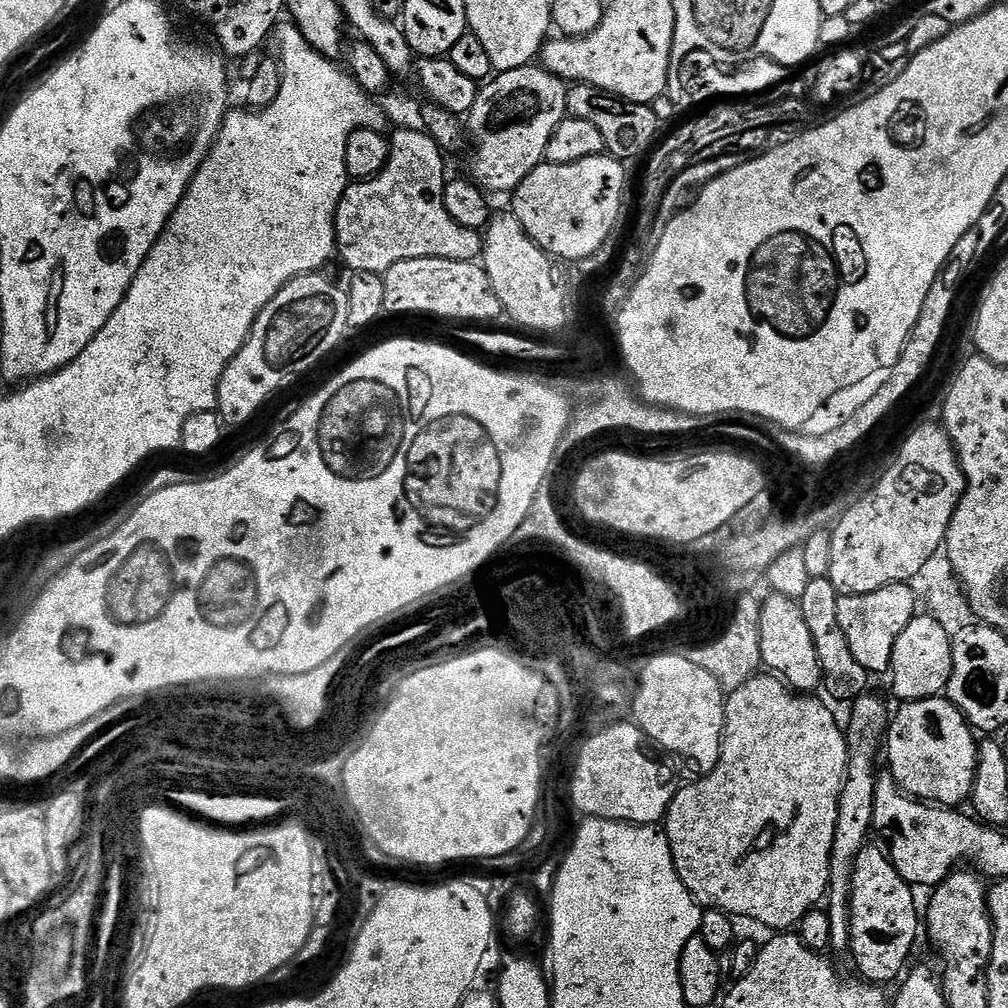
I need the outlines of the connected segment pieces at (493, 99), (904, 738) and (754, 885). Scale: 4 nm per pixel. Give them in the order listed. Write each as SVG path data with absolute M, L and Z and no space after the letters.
M543 66L493 75L477 91L474 106L466 113L466 136L472 139L468 168L473 183L489 194L511 194L539 164L545 163L546 142L566 119L568 89L565 81Z
M943 695L931 696L925 700L909 700L899 705L900 709L894 712L890 723L886 729L886 752L888 748L888 768L887 771L896 779L897 786L900 791L908 793L910 796L916 797L917 800L931 802L937 806L951 808L953 810L961 807L960 803L967 801L972 794L972 787L974 786L974 778L976 777L976 745L978 743L977 737L974 735L973 729L970 727L964 715L956 708L956 705L951 700L945 698Z
M757 674L752 677L751 680L746 681L737 692L731 693L727 697L724 706L724 734L722 737L722 743L720 745L720 757L716 763L716 769L710 773L701 775L700 780L696 780L693 784L688 784L677 791L675 798L670 802L668 807L668 813L664 815L662 821L662 831L668 835L668 845L672 851L672 857L674 858L674 866L678 870L678 874L682 878L682 882L686 886L686 890L690 890L690 894L694 897L697 904L703 906L705 909L717 908L720 912L726 912L733 918L741 918L745 916L748 920L753 920L756 924L765 924L768 928L776 928L772 930L792 930L799 925L800 919L808 912L813 911L817 907L816 904L825 899L828 895L828 879L830 878L830 854L832 853L832 847L834 846L834 830L838 826L838 798L840 797L840 791L844 785L844 771L848 765L848 737L845 729L836 721L836 716L827 708L829 705L825 703L823 699L812 700L816 698L809 698L804 694L793 694L775 675L772 674Z

